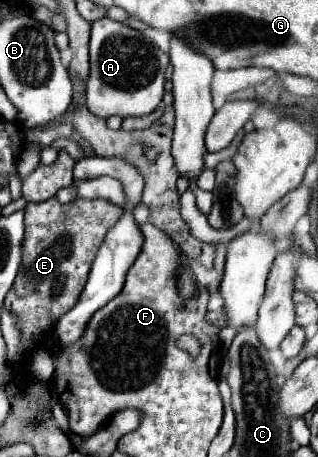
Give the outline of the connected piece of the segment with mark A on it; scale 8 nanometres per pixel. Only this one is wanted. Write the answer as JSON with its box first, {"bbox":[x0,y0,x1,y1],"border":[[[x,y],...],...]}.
{"bbox":[86,18,170,118],"border":[[[110,18],[96,20],[92,24],[90,38],[90,78],[86,82],[86,108],[100,118],[110,118],[114,114],[144,116],[154,112],[164,96],[164,72],[168,64],[170,58],[154,44],[148,44],[138,30]]]}

